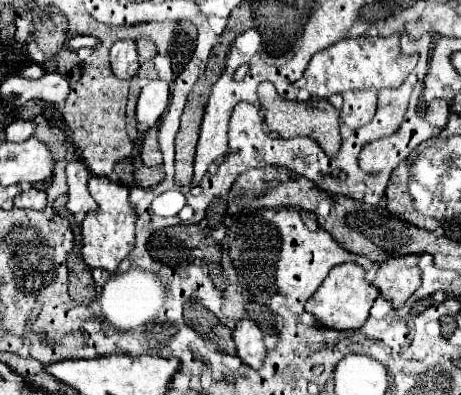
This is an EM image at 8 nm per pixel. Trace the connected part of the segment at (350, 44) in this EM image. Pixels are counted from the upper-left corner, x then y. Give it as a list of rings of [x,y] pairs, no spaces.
[[[399,34],[387,36],[387,38],[371,38],[371,36],[359,36],[359,38],[345,38],[337,44],[331,44],[323,52],[317,52],[305,74],[305,88],[309,90],[311,98],[329,98],[335,92],[347,92],[347,90],[371,90],[371,88],[399,88],[409,72],[417,64],[417,54],[405,56],[399,46]]]

